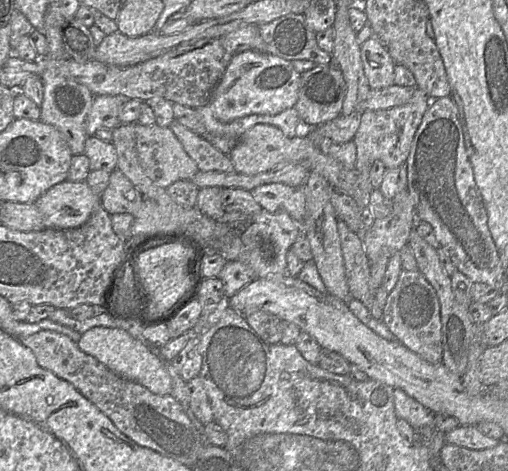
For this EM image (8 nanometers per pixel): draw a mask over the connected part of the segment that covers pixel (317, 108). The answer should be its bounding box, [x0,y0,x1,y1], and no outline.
[293,65,347,128]

